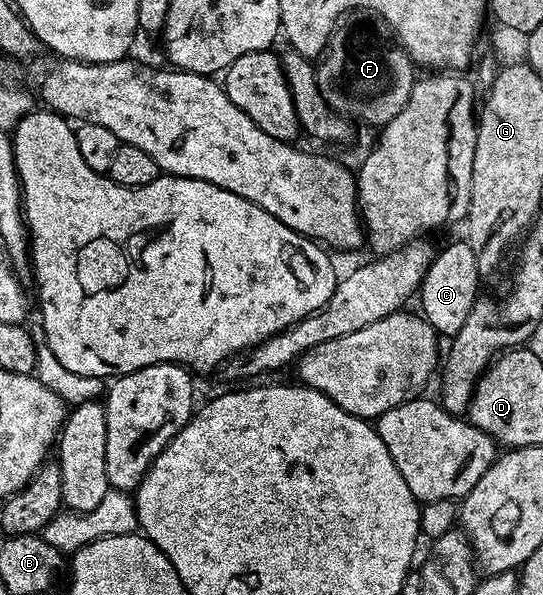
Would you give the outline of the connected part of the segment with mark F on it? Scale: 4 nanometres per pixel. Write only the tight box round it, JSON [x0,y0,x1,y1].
[316,17,416,128]

